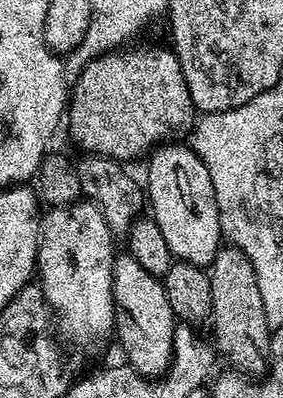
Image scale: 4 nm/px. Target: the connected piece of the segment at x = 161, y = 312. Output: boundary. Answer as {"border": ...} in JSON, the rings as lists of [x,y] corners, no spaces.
{"border":[[[127,253],[117,254],[112,270],[112,296],[116,306],[114,339],[124,350],[127,366],[133,367],[145,379],[159,379],[168,372],[172,363],[172,346],[178,320],[170,309],[170,297],[166,297],[163,282],[157,276],[146,273],[138,261]]]}

